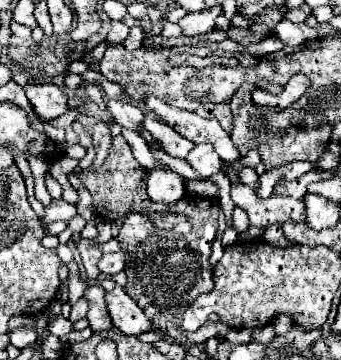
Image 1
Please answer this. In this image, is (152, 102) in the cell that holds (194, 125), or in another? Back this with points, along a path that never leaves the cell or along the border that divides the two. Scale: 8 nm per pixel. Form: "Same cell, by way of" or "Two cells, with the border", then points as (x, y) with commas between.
Same cell, by way of (175, 116)

